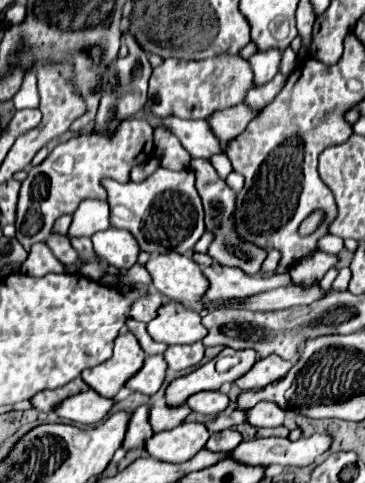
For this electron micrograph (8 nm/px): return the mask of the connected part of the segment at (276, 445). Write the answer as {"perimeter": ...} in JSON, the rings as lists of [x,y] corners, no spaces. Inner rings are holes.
{"perimeter":[[[312,434],[310,438],[300,438],[296,442],[288,440],[288,438],[254,438],[248,442],[242,442],[240,446],[236,446],[228,458],[232,460],[240,460],[242,464],[280,464],[280,466],[308,466],[312,462],[318,462],[322,458],[322,454],[330,448],[330,436],[326,434]]]}

